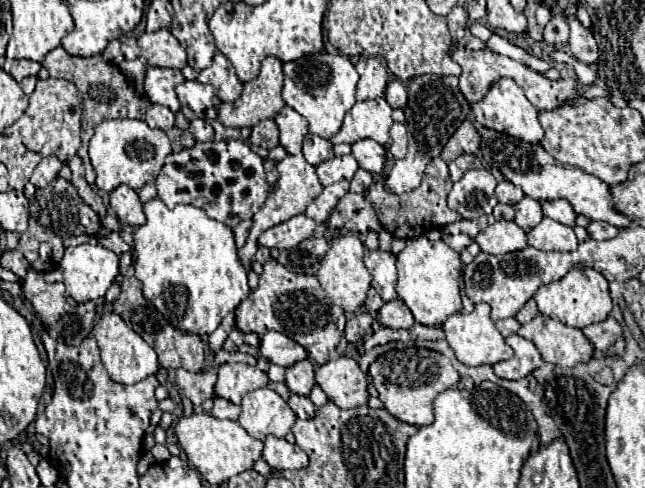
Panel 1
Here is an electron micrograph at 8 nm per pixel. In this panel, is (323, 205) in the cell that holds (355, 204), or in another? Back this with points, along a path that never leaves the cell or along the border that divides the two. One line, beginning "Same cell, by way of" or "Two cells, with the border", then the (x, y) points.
Two cells, with the border (325, 227), (327, 219), (331, 214), (331, 211), (333, 211), (333, 209), (337, 206), (337, 203), (348, 192), (350, 192)

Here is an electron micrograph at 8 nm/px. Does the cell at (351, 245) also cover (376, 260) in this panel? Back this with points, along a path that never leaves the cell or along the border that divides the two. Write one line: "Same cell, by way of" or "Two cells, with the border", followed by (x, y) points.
Two cells, with the border (367, 251), (364, 262), (365, 267), (367, 267), (369, 273), (371, 273), (372, 275), (371, 286)

